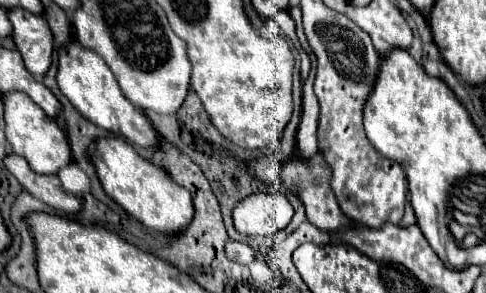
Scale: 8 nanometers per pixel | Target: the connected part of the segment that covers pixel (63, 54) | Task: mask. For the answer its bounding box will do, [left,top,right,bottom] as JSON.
[57,42,159,148]

